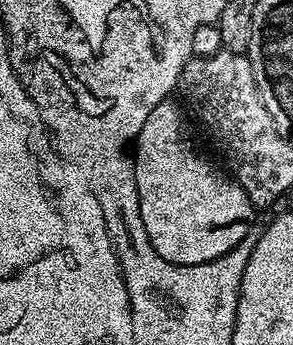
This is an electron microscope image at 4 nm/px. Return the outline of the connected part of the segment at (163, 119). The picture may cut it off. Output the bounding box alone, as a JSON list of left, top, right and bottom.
[132,99,256,265]

